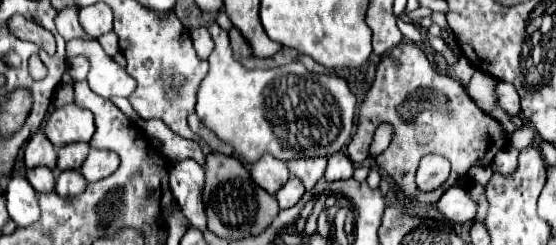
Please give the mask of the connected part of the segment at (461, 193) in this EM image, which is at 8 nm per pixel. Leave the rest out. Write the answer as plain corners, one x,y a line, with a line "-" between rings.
459,187
447,189
435,207
443,213
445,219
453,223
473,221
475,211
477,211
477,203
471,199
469,189
459,189

